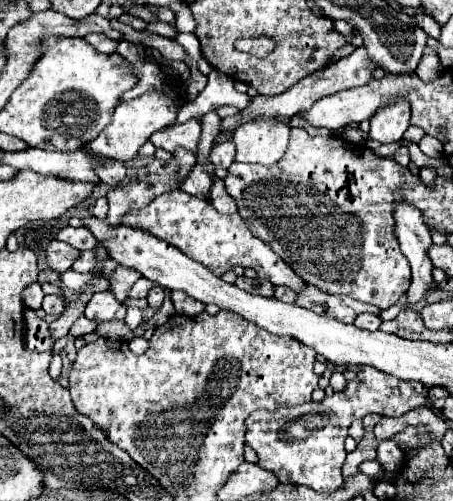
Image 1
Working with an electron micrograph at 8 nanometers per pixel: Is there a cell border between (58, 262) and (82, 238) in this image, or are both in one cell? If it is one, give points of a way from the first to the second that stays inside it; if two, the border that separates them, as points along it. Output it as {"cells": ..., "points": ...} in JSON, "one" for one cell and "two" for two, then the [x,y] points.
{"cells":"two","points":[[55,239],[59,241],[64,241],[65,243],[72,245],[73,247],[75,247],[75,249],[78,249],[81,252]]}

